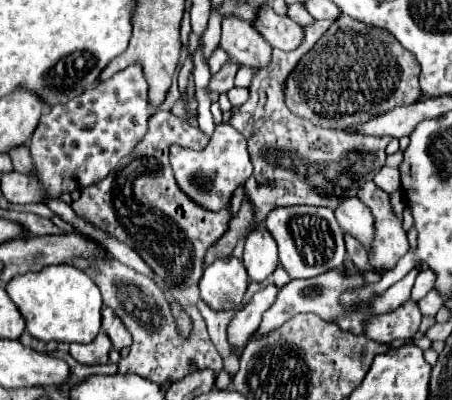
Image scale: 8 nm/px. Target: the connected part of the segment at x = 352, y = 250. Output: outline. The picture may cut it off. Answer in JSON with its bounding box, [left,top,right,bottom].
[344,235,379,273]

